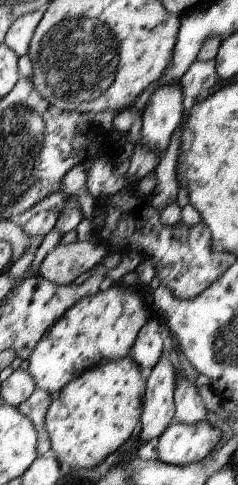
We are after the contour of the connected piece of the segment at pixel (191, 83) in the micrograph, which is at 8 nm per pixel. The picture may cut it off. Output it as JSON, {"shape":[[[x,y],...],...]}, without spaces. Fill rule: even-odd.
{"shape":[[[215,59],[193,61],[193,64],[187,69],[180,82],[186,102],[192,102],[201,92],[208,91],[218,82],[218,78]]]}

